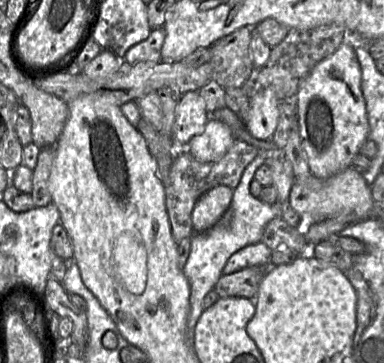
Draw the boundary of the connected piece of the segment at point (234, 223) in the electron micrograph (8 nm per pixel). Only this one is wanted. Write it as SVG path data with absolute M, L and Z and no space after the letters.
M278 149L259 151L256 158L245 168L239 185L234 189L231 206L223 217L208 231L194 233L191 237L190 253L182 267L190 285L190 312L187 326L191 344L193 344L194 327L200 315L206 310L202 306L203 299L214 289L223 275L222 270L227 260L238 250L260 242L267 223L282 216L283 204L267 204L250 192L250 184L254 180L257 169L264 164L266 158L272 156L282 157L282 151Z

